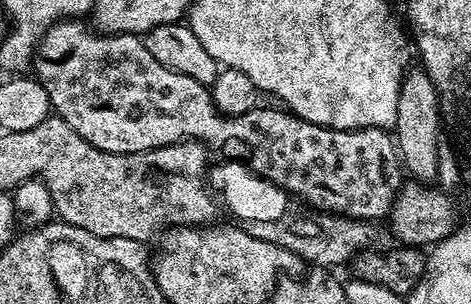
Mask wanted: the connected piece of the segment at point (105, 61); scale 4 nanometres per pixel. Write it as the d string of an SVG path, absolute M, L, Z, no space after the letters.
M65 18L56 21L44 33L34 60L34 76L49 95L51 111L98 150L145 152L177 144L180 140L199 140L209 153L221 152L221 157L229 161L243 161L257 176L276 184L293 197L296 195L298 199L313 204L313 209L369 222L377 222L383 216L385 219L391 213L402 187L402 180L396 177L402 168L393 137L385 129L361 128L355 132L340 132L337 128L323 128L306 122L279 107L257 106L240 116L225 116L213 103L205 85L162 66L162 62L146 50L139 35L130 32L101 34L91 27L88 29L84 22L80 18Z

